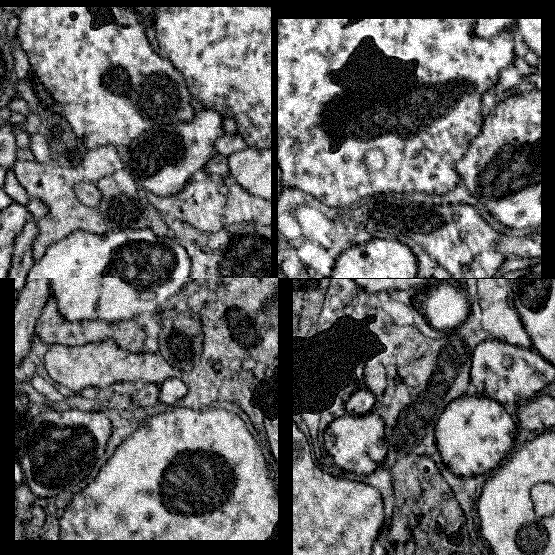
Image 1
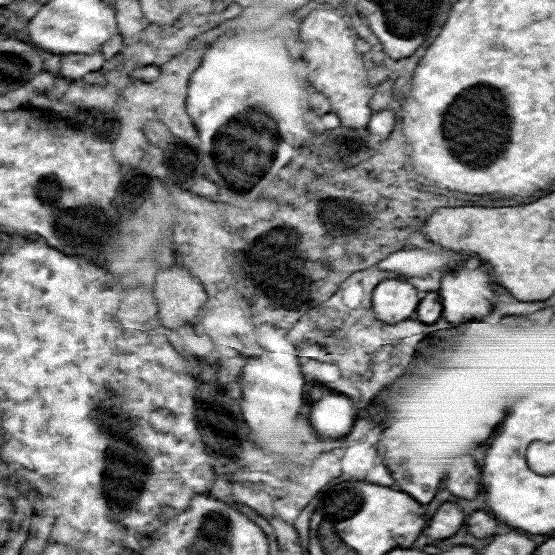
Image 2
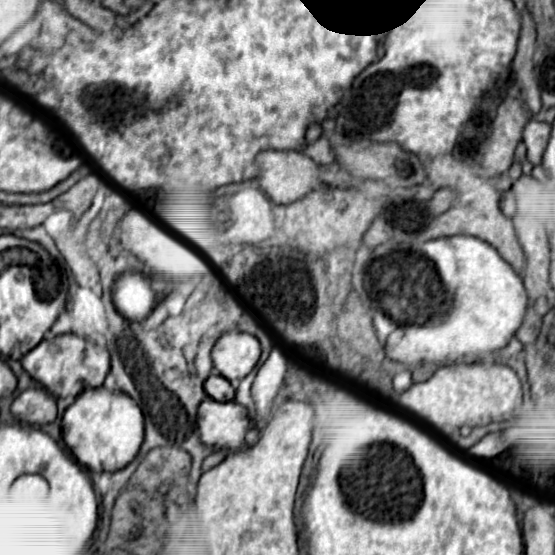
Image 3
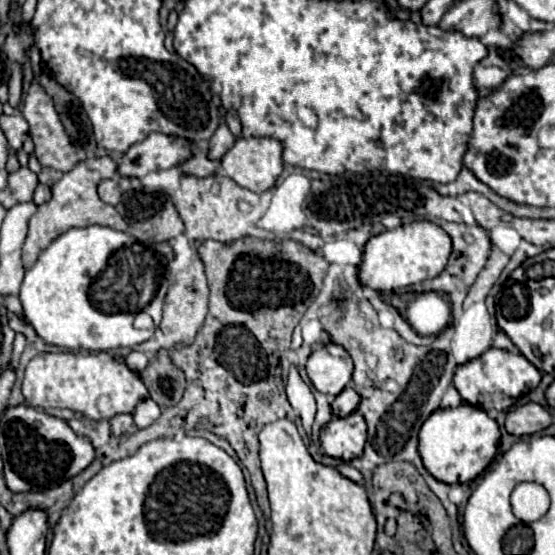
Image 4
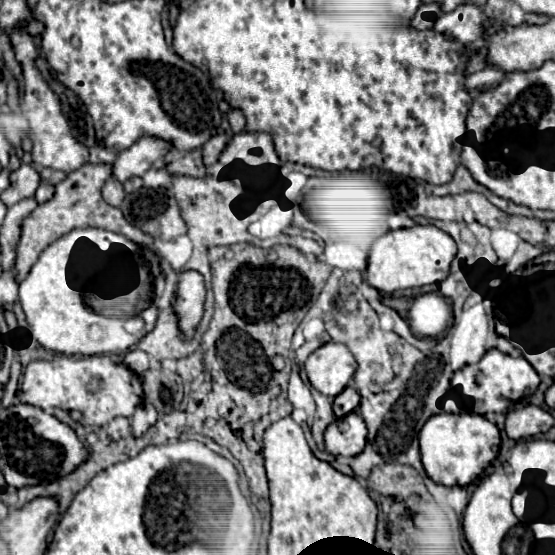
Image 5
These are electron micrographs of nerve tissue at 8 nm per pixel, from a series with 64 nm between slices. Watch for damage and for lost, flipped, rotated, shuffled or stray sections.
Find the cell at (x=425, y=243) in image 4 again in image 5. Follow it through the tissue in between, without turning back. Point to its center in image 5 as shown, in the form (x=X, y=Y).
(x=415, y=256)

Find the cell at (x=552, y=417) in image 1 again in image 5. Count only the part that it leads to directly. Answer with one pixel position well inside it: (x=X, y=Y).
(x=530, y=421)

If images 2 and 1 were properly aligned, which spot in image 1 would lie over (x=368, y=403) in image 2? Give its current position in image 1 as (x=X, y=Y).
(x=444, y=345)

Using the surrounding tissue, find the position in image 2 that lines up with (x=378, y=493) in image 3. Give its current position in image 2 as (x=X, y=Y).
(x=487, y=126)

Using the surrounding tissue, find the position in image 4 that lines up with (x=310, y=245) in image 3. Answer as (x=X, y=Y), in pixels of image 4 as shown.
(x=233, y=230)

